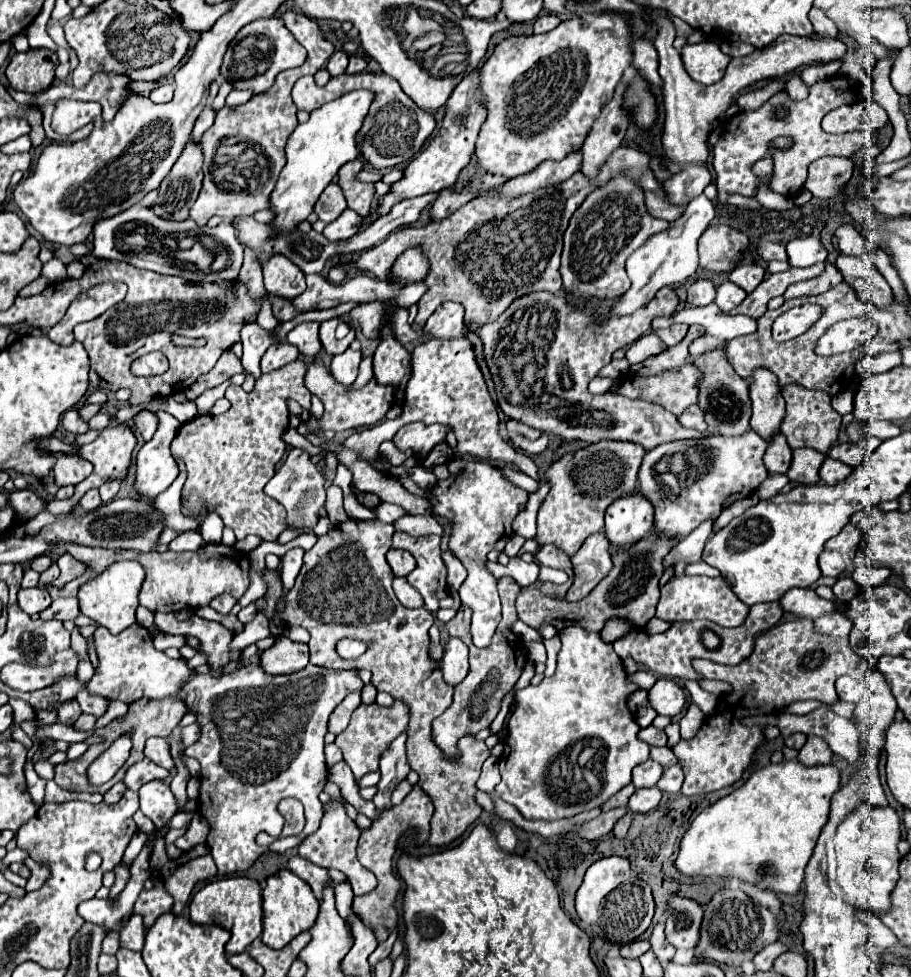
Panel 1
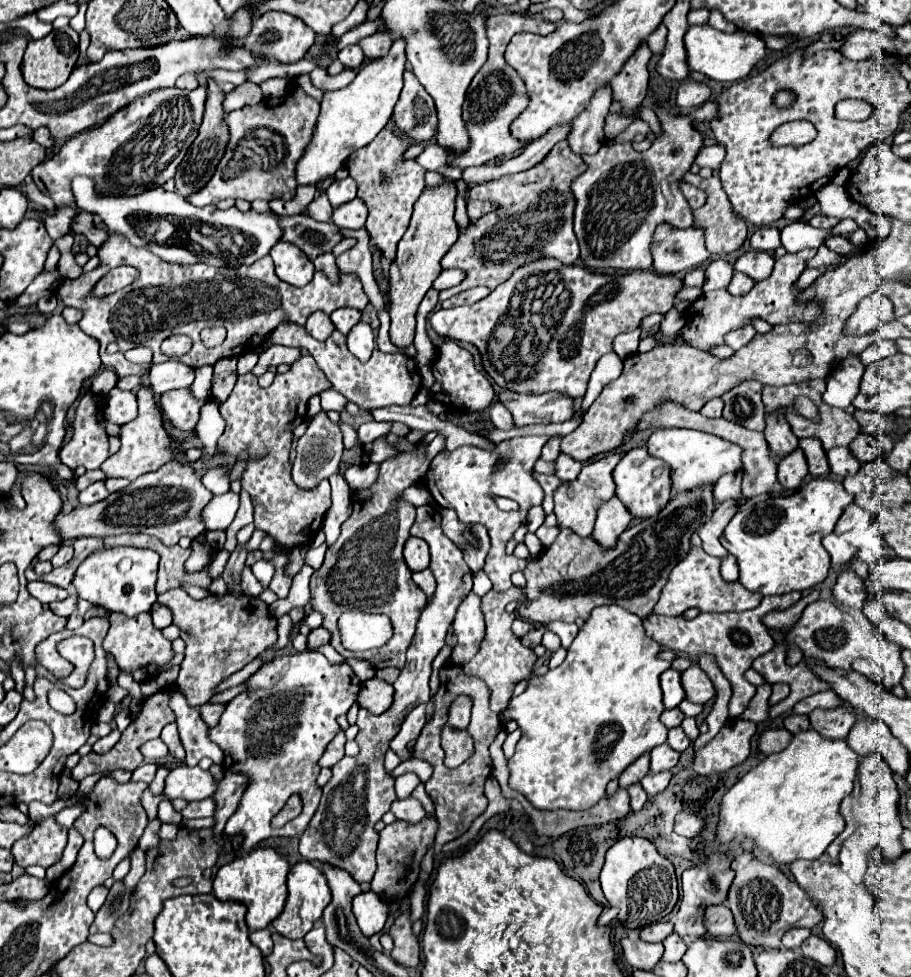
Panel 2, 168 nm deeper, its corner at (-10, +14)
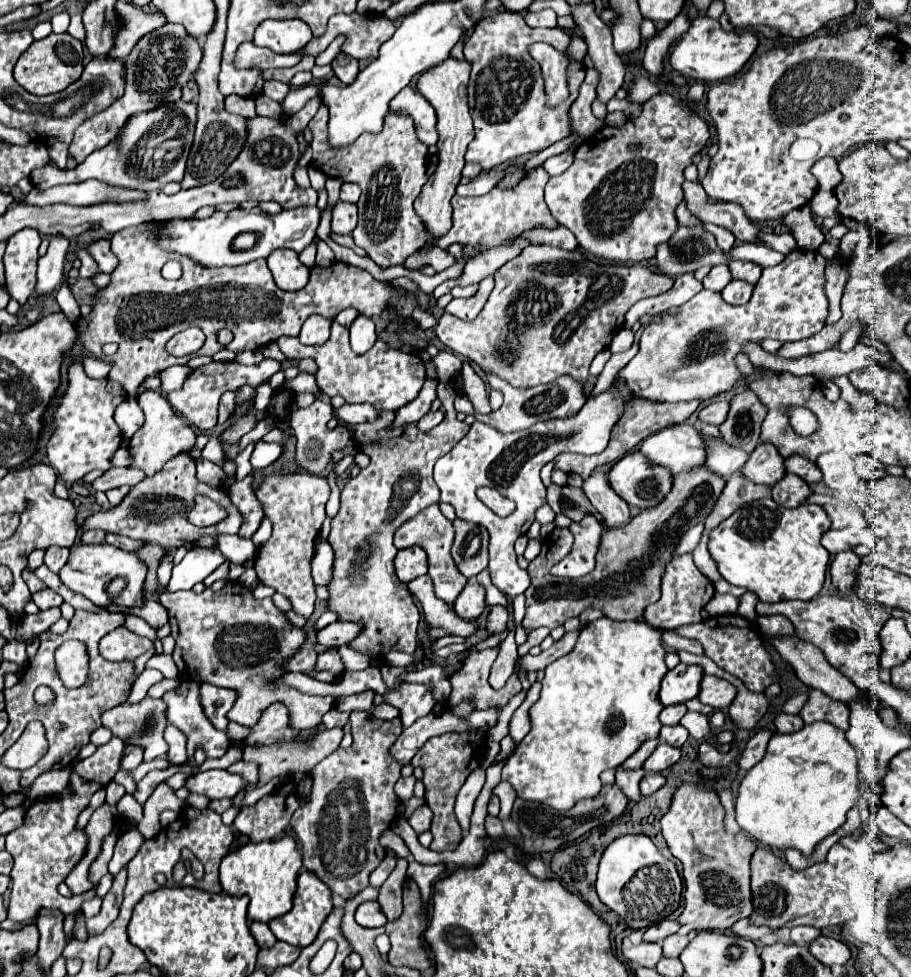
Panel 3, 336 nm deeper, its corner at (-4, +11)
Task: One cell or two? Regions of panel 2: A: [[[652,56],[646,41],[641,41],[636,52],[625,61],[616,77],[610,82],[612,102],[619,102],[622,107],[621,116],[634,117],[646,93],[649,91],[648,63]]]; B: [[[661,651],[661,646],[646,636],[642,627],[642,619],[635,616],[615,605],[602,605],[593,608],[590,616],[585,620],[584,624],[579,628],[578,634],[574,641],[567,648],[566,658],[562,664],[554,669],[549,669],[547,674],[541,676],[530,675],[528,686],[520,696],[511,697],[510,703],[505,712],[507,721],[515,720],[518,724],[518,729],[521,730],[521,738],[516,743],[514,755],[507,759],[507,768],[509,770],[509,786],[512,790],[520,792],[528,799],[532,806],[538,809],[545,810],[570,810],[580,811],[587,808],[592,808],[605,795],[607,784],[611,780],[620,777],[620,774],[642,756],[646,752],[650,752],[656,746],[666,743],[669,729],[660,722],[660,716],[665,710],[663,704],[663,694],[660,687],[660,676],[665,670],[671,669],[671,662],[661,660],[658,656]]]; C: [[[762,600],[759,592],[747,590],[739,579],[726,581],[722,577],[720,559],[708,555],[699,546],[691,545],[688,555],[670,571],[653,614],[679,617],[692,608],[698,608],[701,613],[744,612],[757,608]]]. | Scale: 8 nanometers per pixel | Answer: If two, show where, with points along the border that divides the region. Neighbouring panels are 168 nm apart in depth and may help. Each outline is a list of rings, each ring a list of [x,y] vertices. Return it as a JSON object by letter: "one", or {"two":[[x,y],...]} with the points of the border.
{"A":"one","B":"one","C":"one"}

